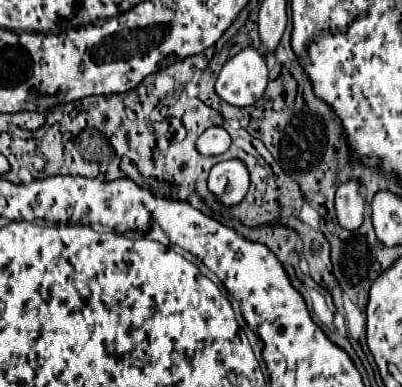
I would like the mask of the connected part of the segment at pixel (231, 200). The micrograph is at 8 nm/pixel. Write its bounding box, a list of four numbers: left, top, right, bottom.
[207,158,249,206]

